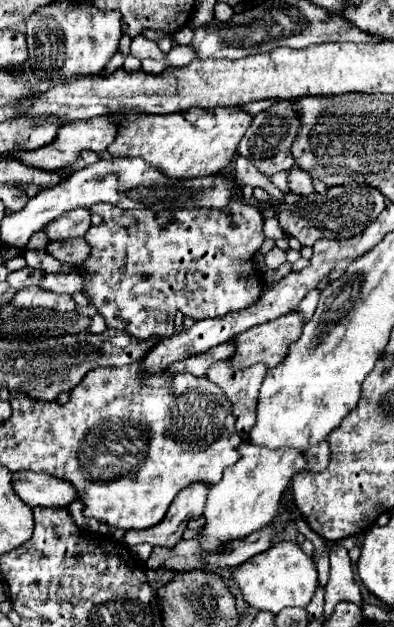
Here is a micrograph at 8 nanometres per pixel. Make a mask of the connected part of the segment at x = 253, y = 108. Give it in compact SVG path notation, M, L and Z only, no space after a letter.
M270 99L270 100L261 100L261 101L257 101L257 102L251 102L251 103L244 105L244 108L247 112L249 112L251 114L257 114L259 112L268 110L277 101L279 101L279 100Z

